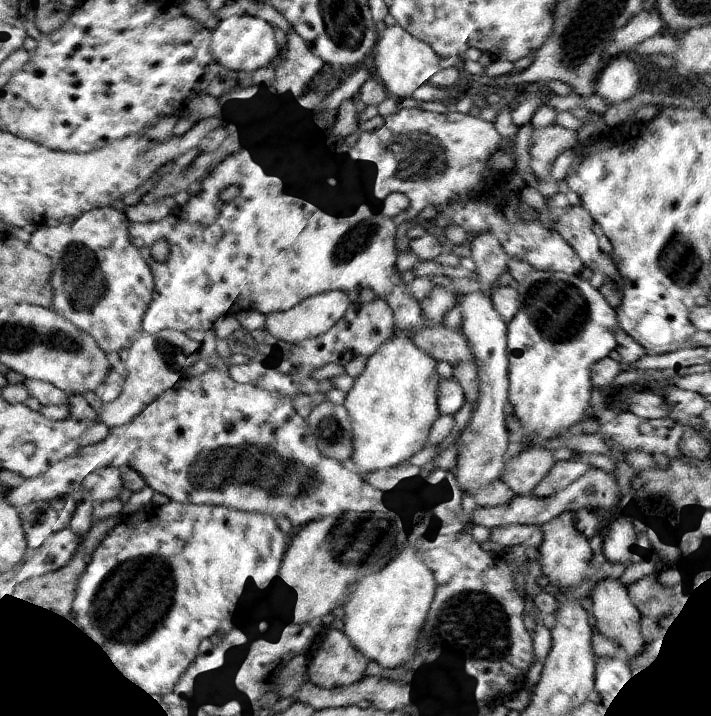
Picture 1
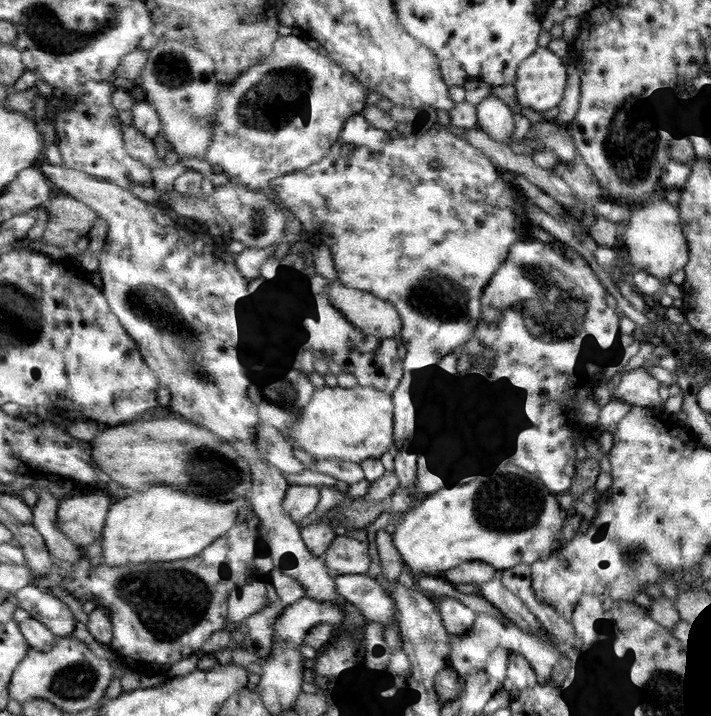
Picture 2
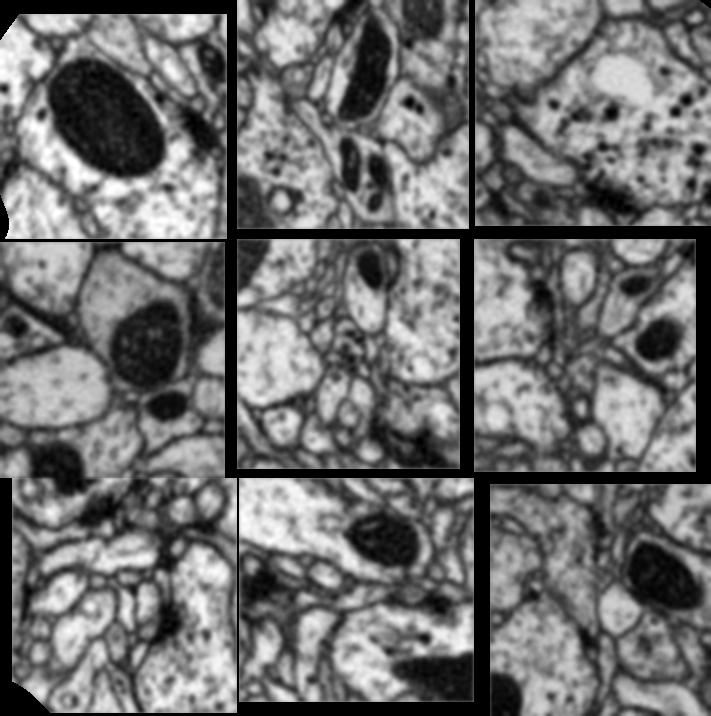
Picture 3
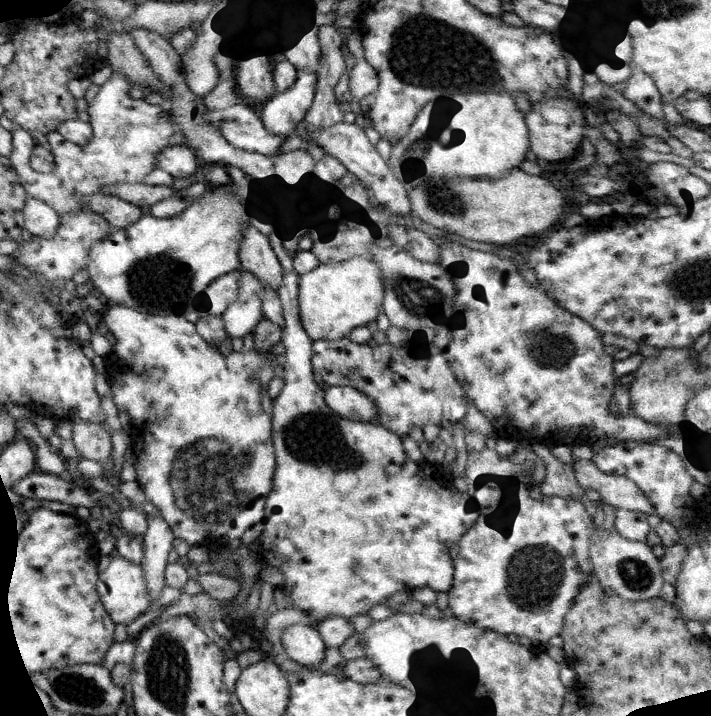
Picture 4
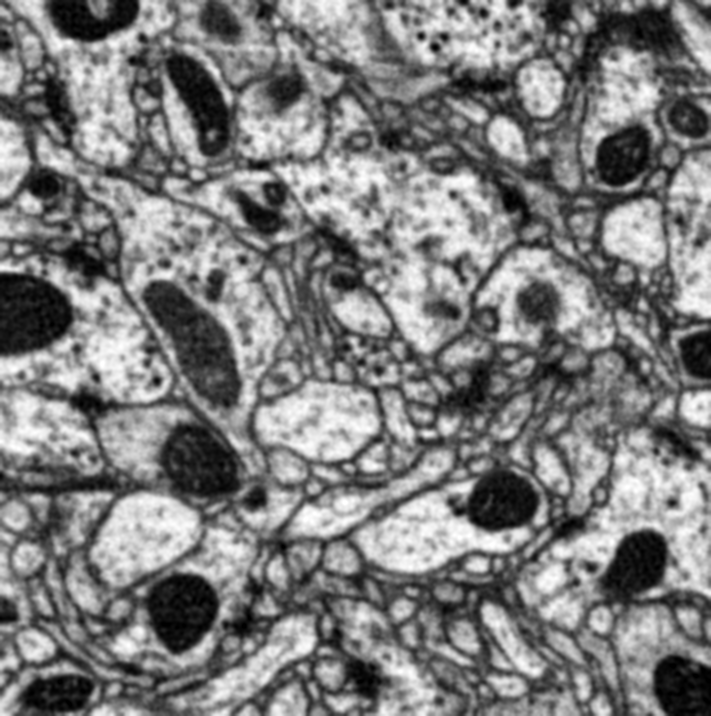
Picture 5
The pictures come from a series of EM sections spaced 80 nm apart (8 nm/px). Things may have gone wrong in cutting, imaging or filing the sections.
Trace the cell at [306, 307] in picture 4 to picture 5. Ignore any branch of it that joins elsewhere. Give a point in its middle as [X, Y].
[326, 423]

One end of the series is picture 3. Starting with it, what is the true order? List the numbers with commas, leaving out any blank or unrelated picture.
3, 5, 1, 2, 4

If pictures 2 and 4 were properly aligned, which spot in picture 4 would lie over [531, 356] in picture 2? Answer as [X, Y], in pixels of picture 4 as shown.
[208, 420]

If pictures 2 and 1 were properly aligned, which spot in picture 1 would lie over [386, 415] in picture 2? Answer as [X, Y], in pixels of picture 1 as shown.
[409, 344]

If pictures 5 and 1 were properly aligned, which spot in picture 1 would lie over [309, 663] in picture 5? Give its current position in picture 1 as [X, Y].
[598, 565]

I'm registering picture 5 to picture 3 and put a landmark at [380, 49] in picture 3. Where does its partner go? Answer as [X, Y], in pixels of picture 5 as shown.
[204, 85]

